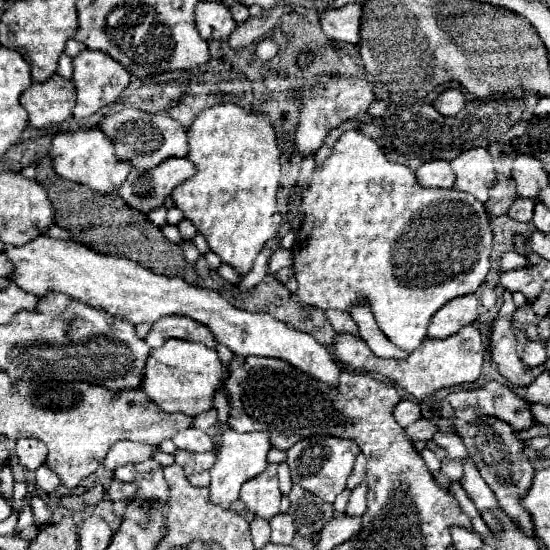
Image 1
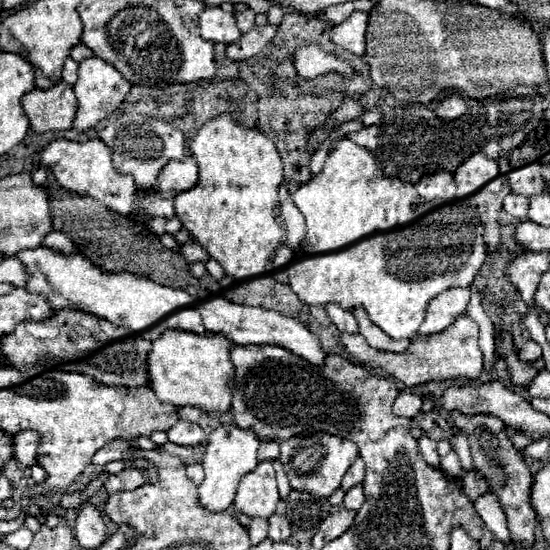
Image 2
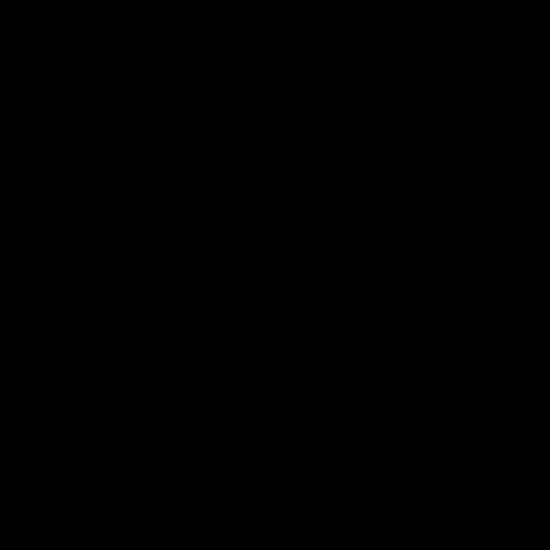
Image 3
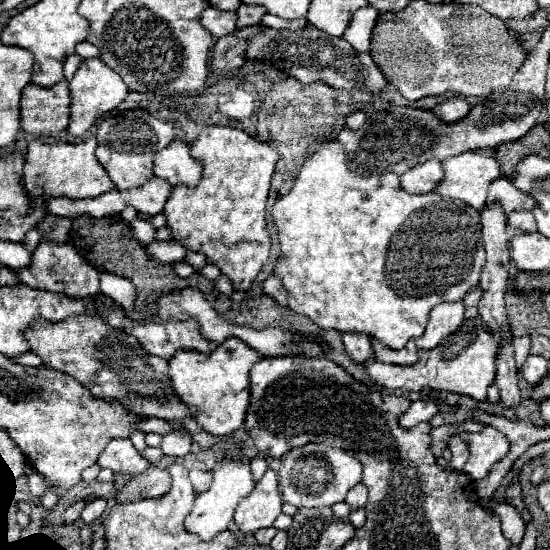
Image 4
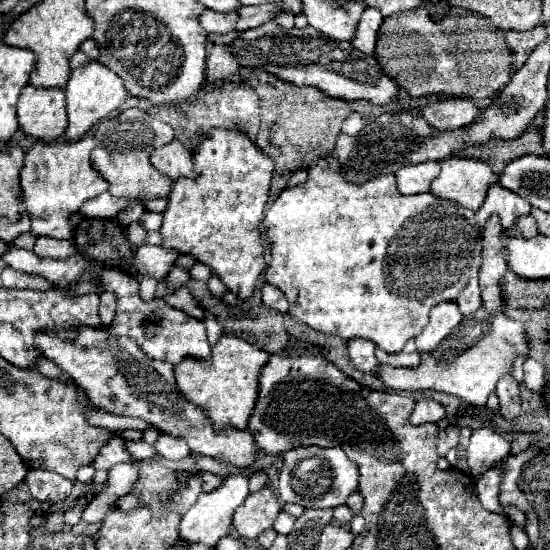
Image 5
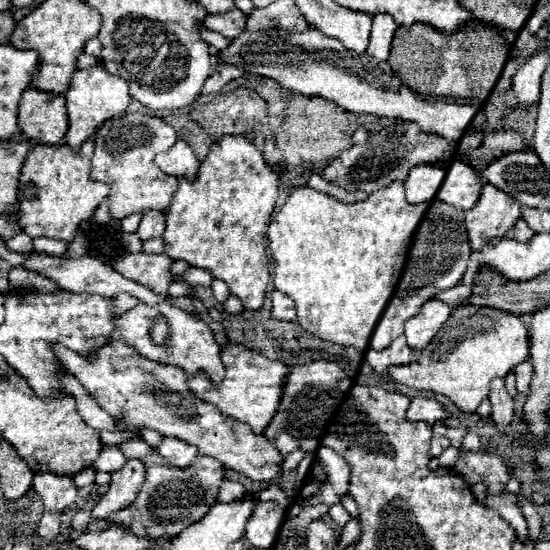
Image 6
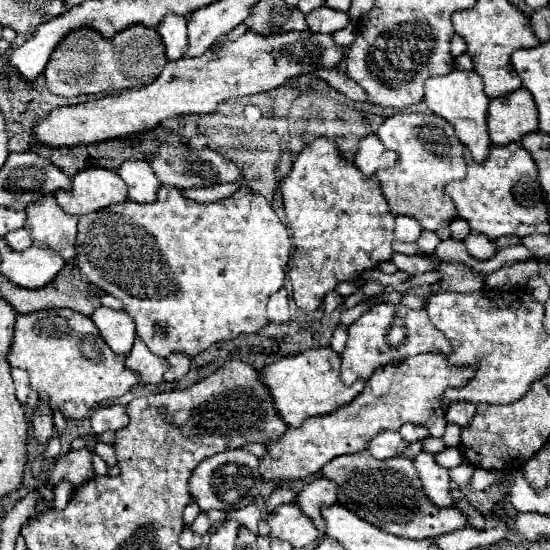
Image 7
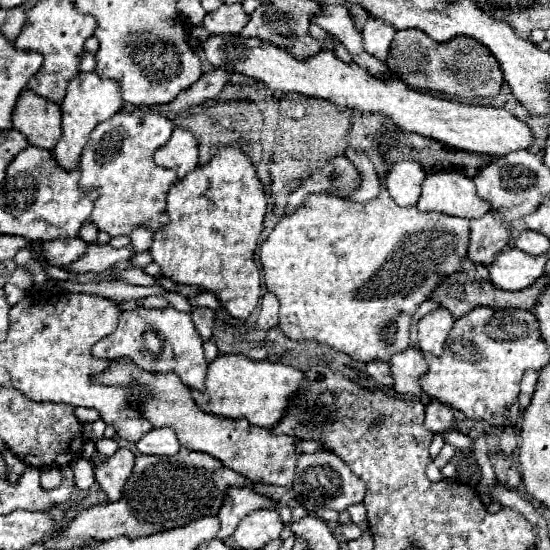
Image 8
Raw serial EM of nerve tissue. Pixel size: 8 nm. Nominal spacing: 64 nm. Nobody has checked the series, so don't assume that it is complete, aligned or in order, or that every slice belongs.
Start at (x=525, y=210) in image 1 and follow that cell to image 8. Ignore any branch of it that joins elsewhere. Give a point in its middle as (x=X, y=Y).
(x=532, y=243)

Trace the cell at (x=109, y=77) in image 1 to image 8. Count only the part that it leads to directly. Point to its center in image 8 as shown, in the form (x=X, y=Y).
(x=90, y=101)

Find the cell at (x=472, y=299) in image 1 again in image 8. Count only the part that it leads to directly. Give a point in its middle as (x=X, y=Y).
(x=435, y=328)

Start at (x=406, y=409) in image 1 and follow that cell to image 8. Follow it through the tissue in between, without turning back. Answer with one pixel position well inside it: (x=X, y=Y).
(x=439, y=417)

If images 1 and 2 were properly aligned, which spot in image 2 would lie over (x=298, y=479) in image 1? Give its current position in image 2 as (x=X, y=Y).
(x=295, y=471)

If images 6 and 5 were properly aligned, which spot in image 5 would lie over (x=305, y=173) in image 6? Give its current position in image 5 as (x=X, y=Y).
(x=297, y=170)

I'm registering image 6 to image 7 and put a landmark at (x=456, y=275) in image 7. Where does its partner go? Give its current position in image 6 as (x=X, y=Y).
(x=97, y=277)

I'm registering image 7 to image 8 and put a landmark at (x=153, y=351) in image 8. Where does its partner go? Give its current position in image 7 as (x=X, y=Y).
(x=396, y=351)

